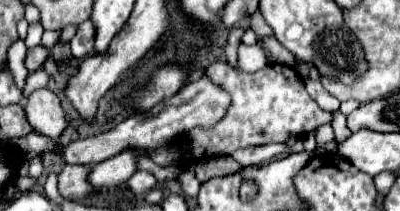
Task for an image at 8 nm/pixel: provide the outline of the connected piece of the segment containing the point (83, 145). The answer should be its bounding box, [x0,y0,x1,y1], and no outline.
[63,73,231,165]

